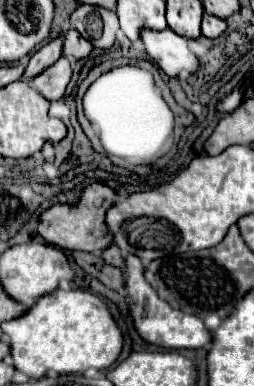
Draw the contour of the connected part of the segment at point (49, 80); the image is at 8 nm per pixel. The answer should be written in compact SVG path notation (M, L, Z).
M60 58L54 66L36 76L36 80L30 80L30 84L48 100L60 100L64 98L70 78L72 78L72 64L66 58Z

